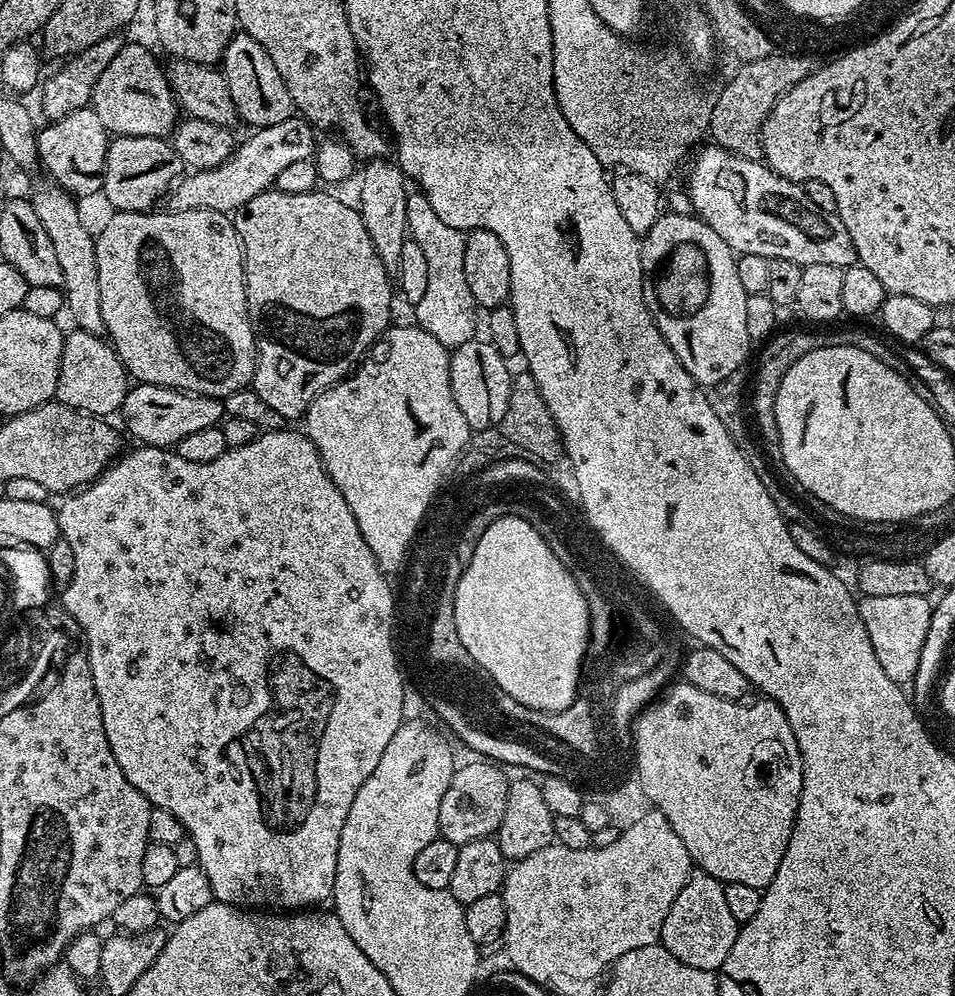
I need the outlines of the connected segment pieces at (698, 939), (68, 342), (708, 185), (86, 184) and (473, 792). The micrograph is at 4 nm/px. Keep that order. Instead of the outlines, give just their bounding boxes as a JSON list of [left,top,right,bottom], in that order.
[[659,870,737,974],[55,330,130,418],[688,147,857,269],[36,107,110,197],[438,758,510,846]]

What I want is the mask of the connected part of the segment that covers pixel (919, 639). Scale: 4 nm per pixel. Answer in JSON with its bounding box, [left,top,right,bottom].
[859,596,933,686]

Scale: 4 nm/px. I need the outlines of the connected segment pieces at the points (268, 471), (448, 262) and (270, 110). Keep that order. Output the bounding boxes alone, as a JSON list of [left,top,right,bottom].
[[56,431,405,910],[406,190,475,350],[222,34,294,129]]

